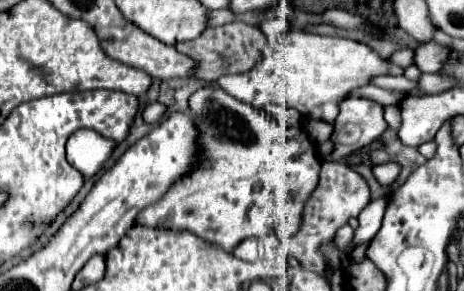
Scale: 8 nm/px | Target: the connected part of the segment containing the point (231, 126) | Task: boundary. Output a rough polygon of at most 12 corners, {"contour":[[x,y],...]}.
{"contour":[[205,87],[189,99],[209,167],[135,223],[225,251],[291,193],[291,237],[319,183],[299,127]]}

